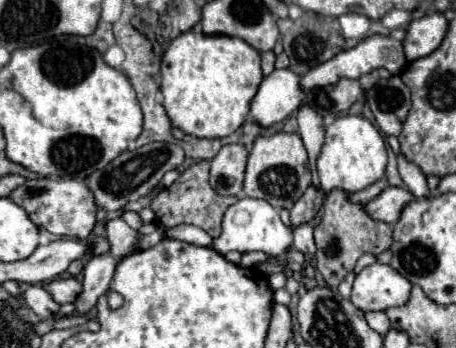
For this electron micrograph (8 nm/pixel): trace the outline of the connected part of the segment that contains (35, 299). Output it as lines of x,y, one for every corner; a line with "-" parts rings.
35,284
35,286
29,286
23,294
21,294
23,302
39,316
39,318
49,318
49,314
55,314
59,310
59,304
49,296
49,292

